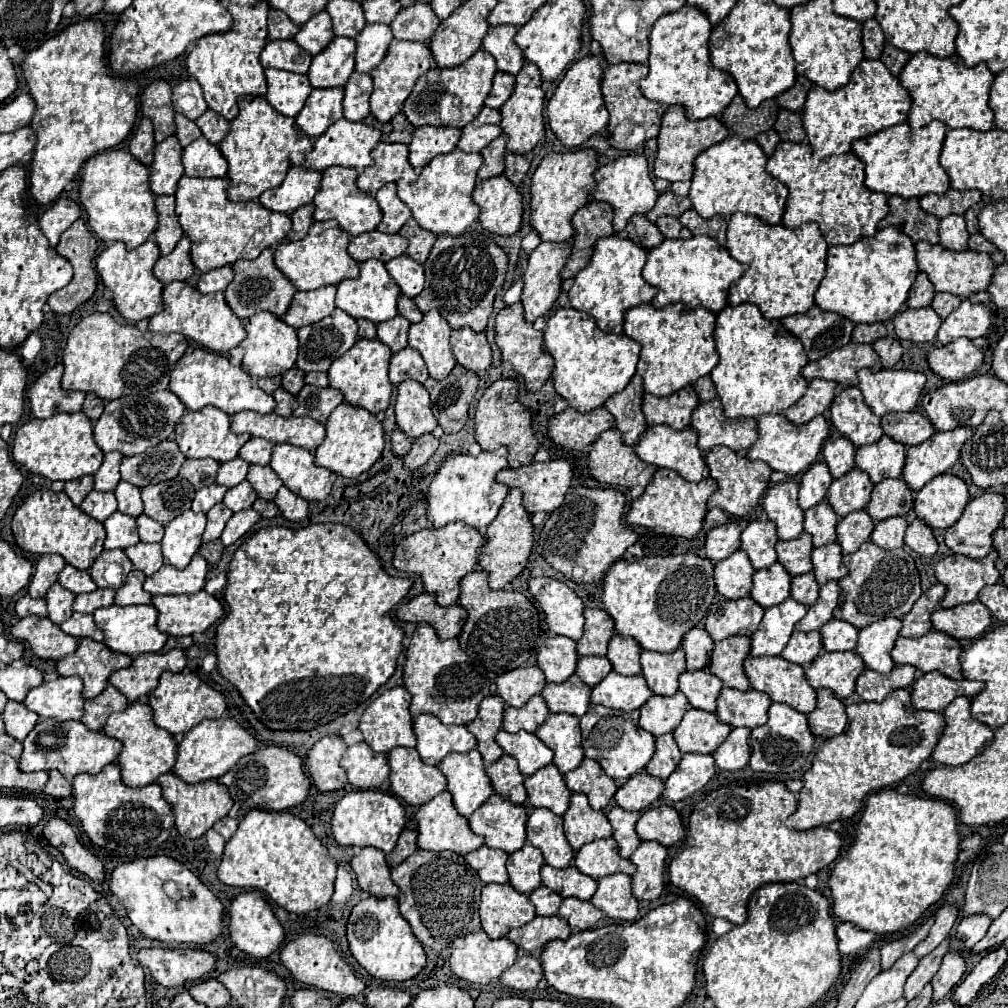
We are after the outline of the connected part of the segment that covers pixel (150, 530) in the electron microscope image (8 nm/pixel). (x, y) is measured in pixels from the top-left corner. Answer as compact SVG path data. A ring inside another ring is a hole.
M138 515L136 517L136 523L138 523L138 533L140 533L140 541L144 543L160 543L162 537L164 537L164 527L150 519L148 515Z

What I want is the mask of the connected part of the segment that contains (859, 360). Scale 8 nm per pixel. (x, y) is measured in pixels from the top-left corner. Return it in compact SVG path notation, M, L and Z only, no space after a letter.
M850 343L840 349L834 349L826 357L818 361L810 361L804 369L802 375L810 379L830 379L840 385L858 385L858 371L862 367L868 367L872 371L880 371L882 363L880 357L874 353L872 345L860 345L860 343Z

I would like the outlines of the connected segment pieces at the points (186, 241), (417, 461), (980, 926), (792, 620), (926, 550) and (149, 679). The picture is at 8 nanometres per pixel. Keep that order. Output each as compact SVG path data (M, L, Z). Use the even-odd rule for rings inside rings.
M184 235L172 253L168 253L166 257L160 257L156 261L154 275L162 283L170 283L176 279L186 281L192 277L192 273L194 273L194 263L190 259L190 237Z
M426 433L426 435L414 439L410 453L404 457L404 465L410 469L424 465L434 455L438 445L440 445L440 441L432 433Z
M980 915L980 917L964 917L964 919L958 923L958 927L956 927L956 937L964 943L964 949L966 949L966 951L970 951L970 949L974 947L974 943L978 943L978 941L986 935L990 923L992 923L992 919L982 917L982 915Z
M794 599L782 601L782 605L766 609L758 631L752 635L750 655L754 657L780 655L794 631L794 625L806 615L806 611L808 607Z
M920 519L912 521L906 529L906 545L916 551L920 557L934 557L938 551L938 541L934 539L932 529Z
M176 647L168 653L146 653L138 655L130 667L120 669L110 675L110 683L118 687L130 703L134 703L140 697L150 695L152 689L156 689L158 679L164 671L182 671L186 667L186 651Z

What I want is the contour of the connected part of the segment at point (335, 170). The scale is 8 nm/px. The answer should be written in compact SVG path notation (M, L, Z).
M338 165L330 167L324 171L320 191L314 197L314 205L316 205L314 219L316 221L334 219L334 221L338 221L340 229L344 229L352 237L376 229L378 223L382 221L382 209L378 207L376 199L370 193L360 191L356 185L356 179L358 179L358 171L352 167L338 167Z

